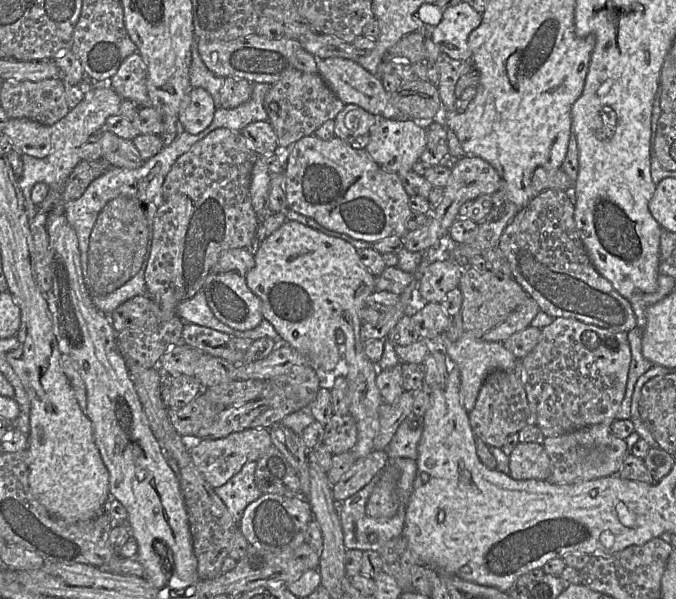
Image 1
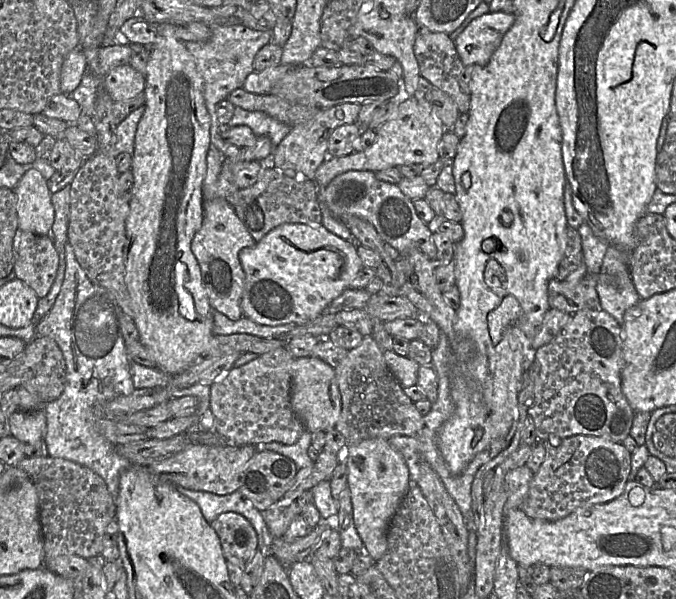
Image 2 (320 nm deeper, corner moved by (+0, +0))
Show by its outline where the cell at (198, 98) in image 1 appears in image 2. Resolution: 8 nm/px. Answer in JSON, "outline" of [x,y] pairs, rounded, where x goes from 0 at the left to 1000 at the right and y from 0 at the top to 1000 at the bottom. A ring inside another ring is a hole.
{"outline":[[[312,242],[305,260],[306,289],[299,312],[302,336],[300,366],[296,382],[284,399],[283,421],[288,427],[296,446],[299,471],[312,513],[340,534],[349,536],[359,529],[357,501],[362,471],[362,456],[354,436],[354,421],[359,414],[376,411],[379,404],[352,364],[342,341],[333,331],[321,329],[321,302],[327,287],[330,267],[330,257],[318,244]]]}

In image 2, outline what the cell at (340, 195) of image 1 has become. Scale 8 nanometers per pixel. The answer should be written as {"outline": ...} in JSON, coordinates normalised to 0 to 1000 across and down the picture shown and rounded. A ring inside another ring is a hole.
{"outline":[[[516,284],[494,295],[478,316],[470,314],[472,339],[478,337],[490,356],[506,366],[510,361],[528,361],[552,376],[565,401],[587,416],[593,426],[608,416],[620,416],[633,431],[645,432],[646,414],[639,399],[639,386],[620,364],[611,336],[596,324],[587,307],[578,307],[556,297],[544,284]]]}

